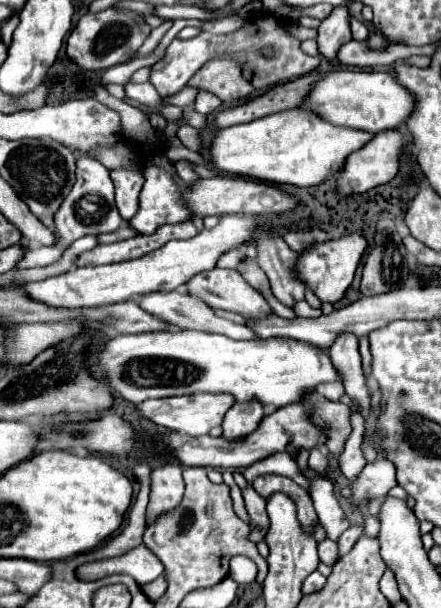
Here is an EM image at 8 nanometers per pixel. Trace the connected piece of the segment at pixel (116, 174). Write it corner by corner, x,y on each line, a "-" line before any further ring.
115,168
111,170
111,180
115,184
115,200
117,200
117,208
123,216
123,220
131,220
133,214
139,208
139,192
143,188
143,174
141,172
133,172
133,170
125,170
125,168

